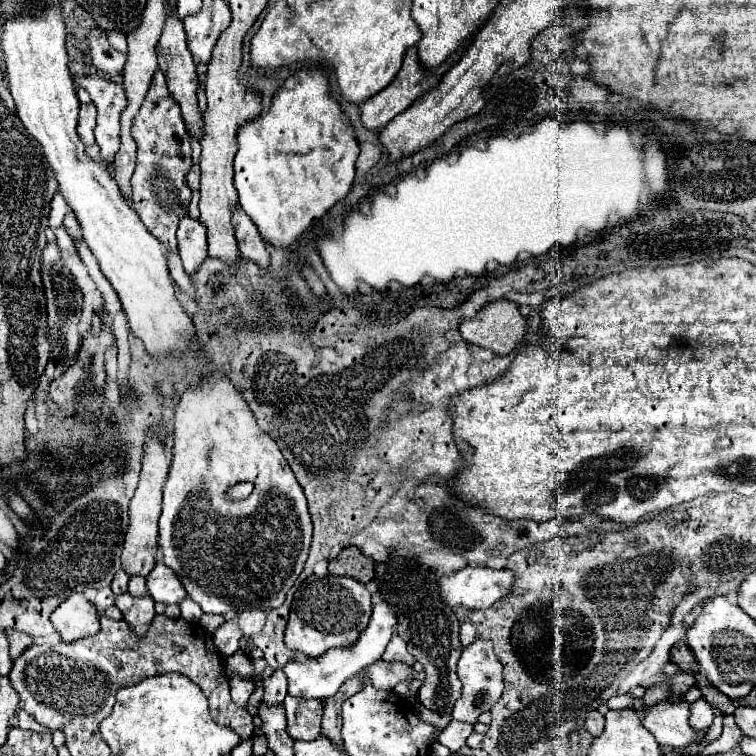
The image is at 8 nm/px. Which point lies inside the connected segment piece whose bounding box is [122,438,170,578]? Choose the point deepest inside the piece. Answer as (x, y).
(141, 545)

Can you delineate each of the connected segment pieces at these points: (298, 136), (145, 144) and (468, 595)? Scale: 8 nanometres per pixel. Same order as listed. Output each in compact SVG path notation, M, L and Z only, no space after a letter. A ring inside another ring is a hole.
M320 66L302 68L288 76L274 94L270 110L240 126L236 136L238 152L234 158L234 186L238 190L238 202L258 226L262 238L274 246L290 246L296 242L300 234L310 230L312 222L346 198L352 188L358 142L348 116L332 98L328 74Z
M157 70L148 88L148 94L132 122L132 138L138 146L136 150L136 170L132 174L132 208L138 212L140 220L152 236L156 236L168 250L176 252L176 230L178 222L188 214L188 202L192 190L186 184L186 174L192 166L190 142L186 124L178 102L168 92L165 75ZM144 178L154 178L152 190L144 186Z
M466 566L466 568L456 570L450 576L442 576L438 580L438 594L450 608L464 606L466 610L480 610L480 608L484 610L484 608L490 608L494 602L498 602L502 596L506 596L508 590L512 588L512 582L514 582L514 574L510 570L492 570L486 566Z

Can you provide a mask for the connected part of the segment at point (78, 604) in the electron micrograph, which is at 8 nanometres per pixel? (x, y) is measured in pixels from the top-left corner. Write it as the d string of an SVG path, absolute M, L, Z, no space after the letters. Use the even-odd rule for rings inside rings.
M72 594L50 616L50 622L62 636L62 640L74 642L84 636L94 636L100 630L98 612L84 594Z

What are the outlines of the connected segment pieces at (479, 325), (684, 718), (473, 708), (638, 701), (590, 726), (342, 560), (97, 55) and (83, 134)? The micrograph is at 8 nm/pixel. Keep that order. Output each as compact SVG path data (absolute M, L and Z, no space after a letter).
M510 300L486 304L474 318L460 324L460 334L466 342L492 350L496 356L506 356L524 338L526 320Z
M686 700L674 704L674 702L660 702L654 704L646 710L644 716L644 728L654 734L660 746L674 746L674 748L684 748L686 744L694 740L704 740L690 724L690 704Z
M476 638L468 648L462 650L462 658L458 662L458 678L462 682L462 698L454 704L452 718L474 724L482 712L488 712L494 702L502 696L504 682L502 682L502 668L498 658L494 656L494 648L490 642Z
M630 693L612 697L608 700L607 705L609 709L612 710L619 710L630 706L636 707L637 710L642 710L644 708L642 698L633 697Z
M592 710L588 716L586 716L586 730L592 734L592 736L600 736L602 730L604 730L604 716L598 712L598 710Z
M356 546L344 548L330 564L328 564L330 574L336 576L348 576L354 578L362 584L368 584L374 578L374 562L364 556Z
M92 30L88 36L88 46L90 46L92 62L100 72L104 72L104 74L108 72L110 76L116 76L122 72L122 66L126 64L126 56L108 44L104 30L102 32Z
M80 104L80 118L78 118L78 136L84 144L94 144L94 126L96 126L96 106Z

